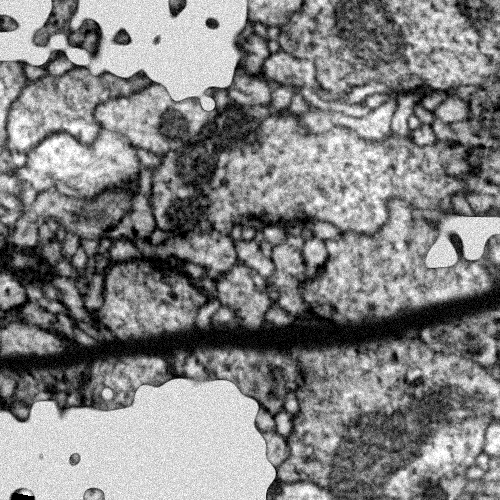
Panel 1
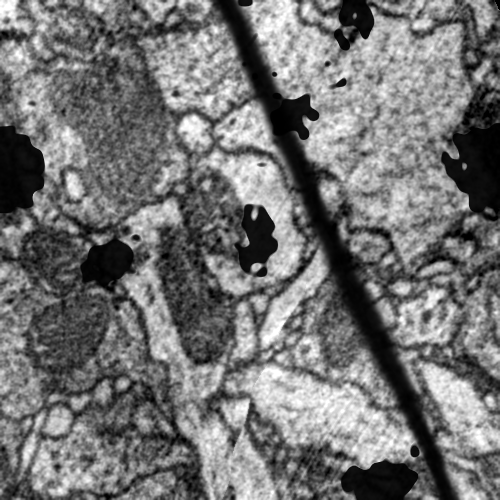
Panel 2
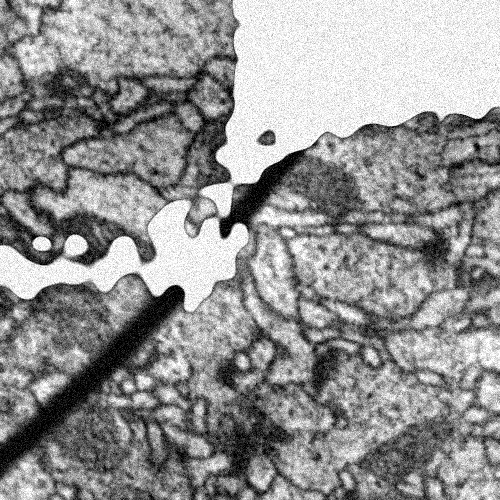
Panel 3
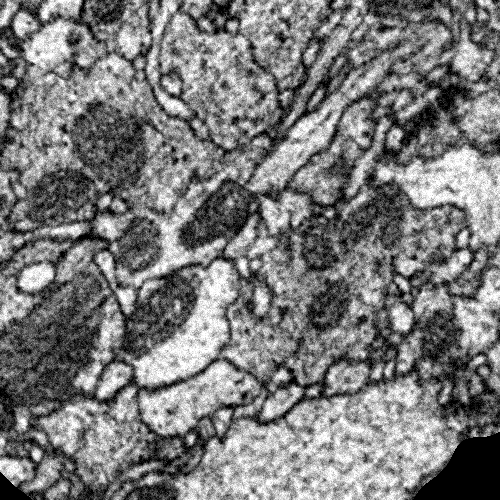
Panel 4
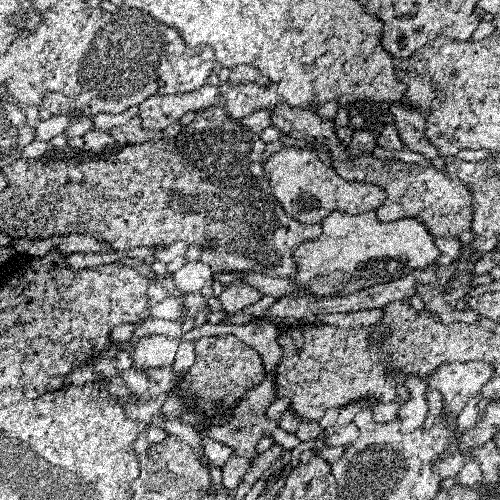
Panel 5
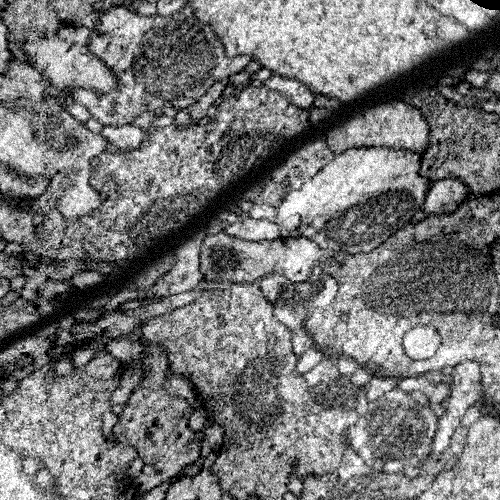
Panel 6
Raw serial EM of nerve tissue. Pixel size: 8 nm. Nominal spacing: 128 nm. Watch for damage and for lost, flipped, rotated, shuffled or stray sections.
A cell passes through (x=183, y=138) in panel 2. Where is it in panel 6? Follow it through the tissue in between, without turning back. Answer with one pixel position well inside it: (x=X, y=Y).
(x=444, y=197)

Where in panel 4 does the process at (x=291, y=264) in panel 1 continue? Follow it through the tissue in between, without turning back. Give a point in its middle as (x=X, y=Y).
(x=146, y=243)

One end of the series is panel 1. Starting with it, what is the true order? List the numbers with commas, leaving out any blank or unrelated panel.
1, 5, 3, 6, 4, 2

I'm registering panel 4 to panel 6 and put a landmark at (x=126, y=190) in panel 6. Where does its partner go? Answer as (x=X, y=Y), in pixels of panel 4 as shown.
(x=427, y=223)

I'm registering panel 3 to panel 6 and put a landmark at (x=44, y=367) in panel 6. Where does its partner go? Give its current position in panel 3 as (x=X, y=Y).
(x=404, y=361)

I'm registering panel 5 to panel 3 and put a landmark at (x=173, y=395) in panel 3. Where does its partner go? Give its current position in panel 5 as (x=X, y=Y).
(x=287, y=438)

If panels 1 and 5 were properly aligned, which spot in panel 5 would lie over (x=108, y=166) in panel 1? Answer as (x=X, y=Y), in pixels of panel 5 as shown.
(x=359, y=242)

